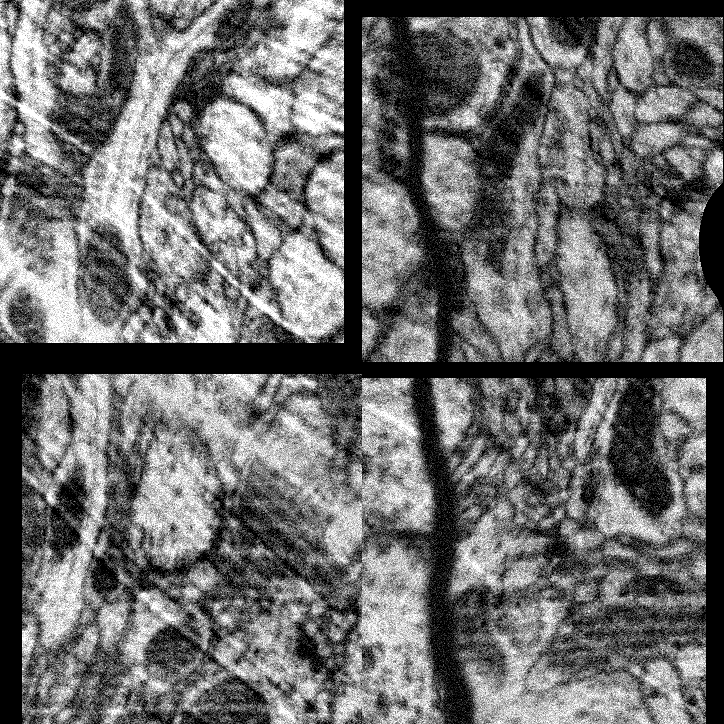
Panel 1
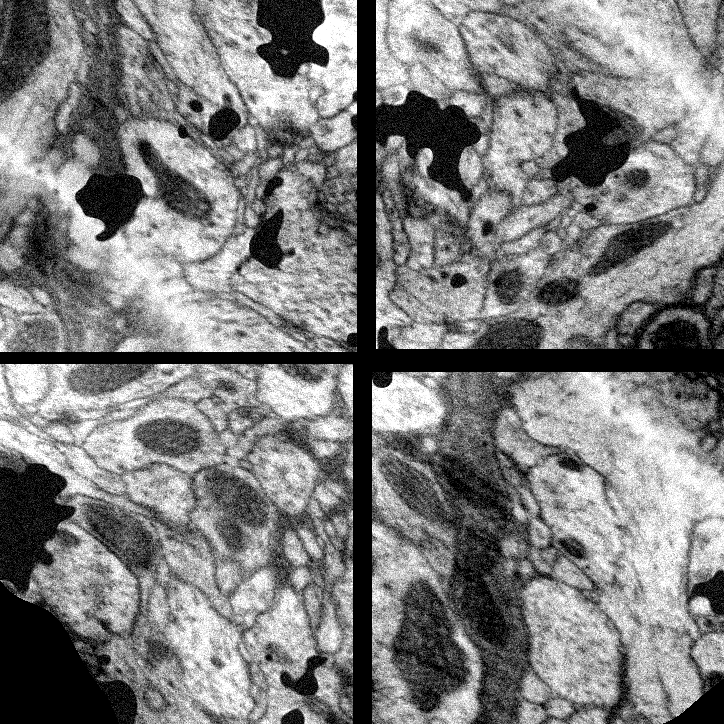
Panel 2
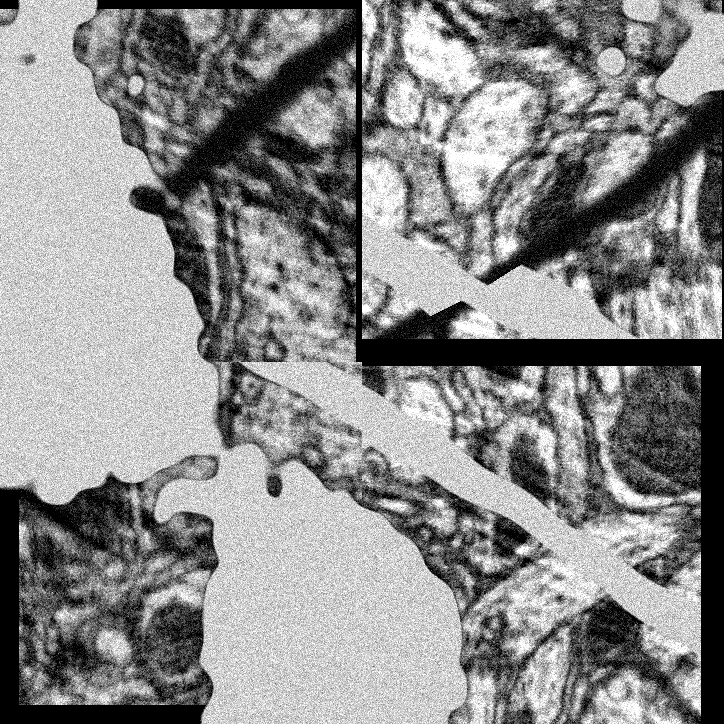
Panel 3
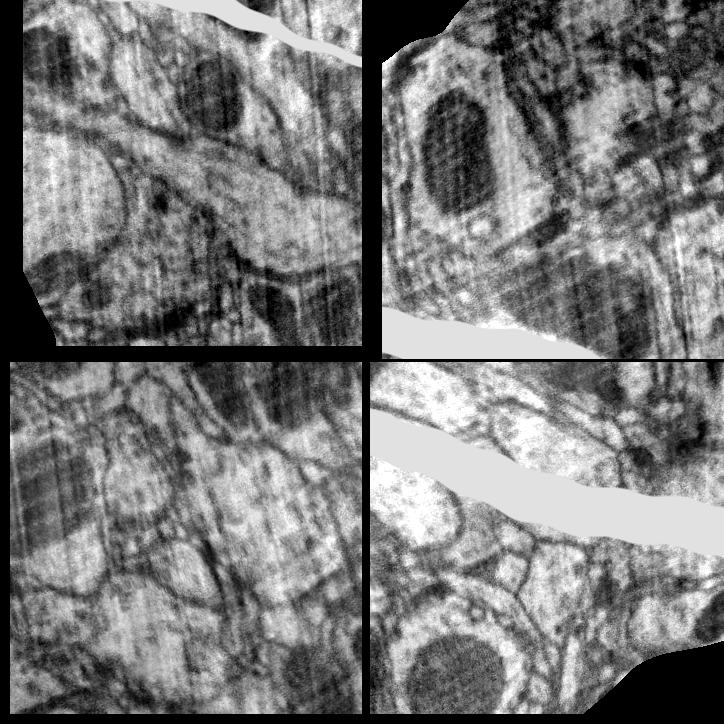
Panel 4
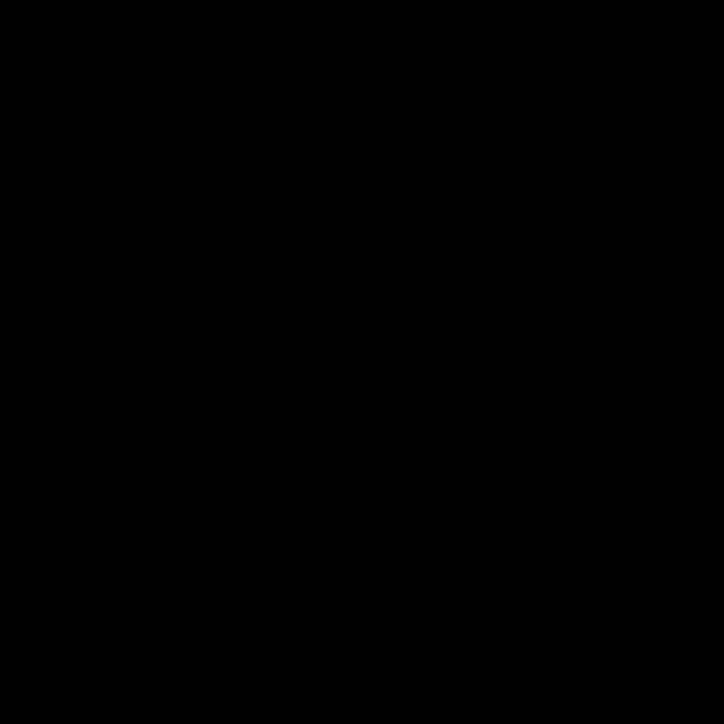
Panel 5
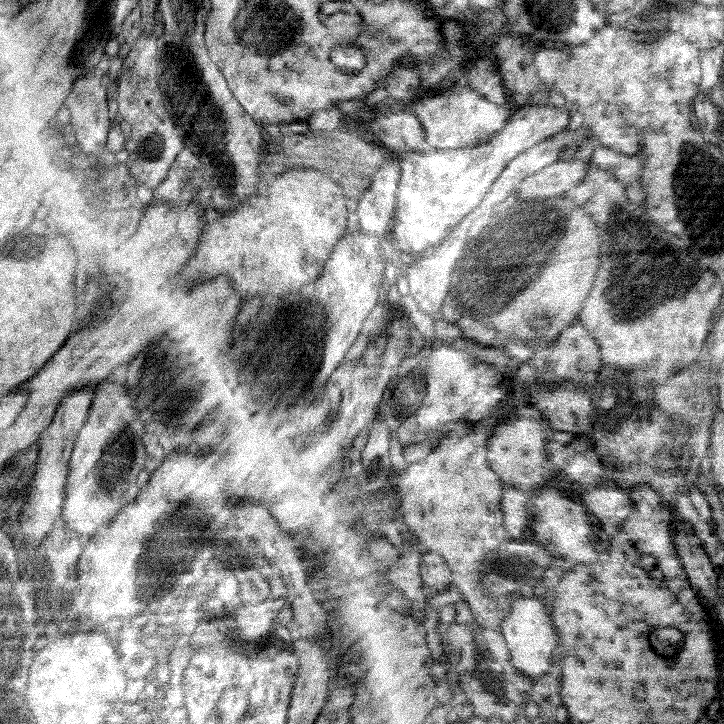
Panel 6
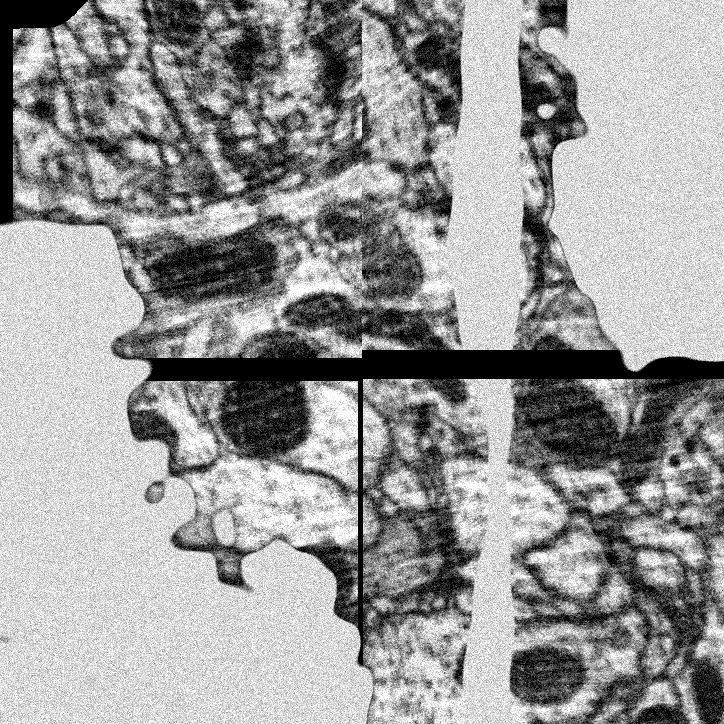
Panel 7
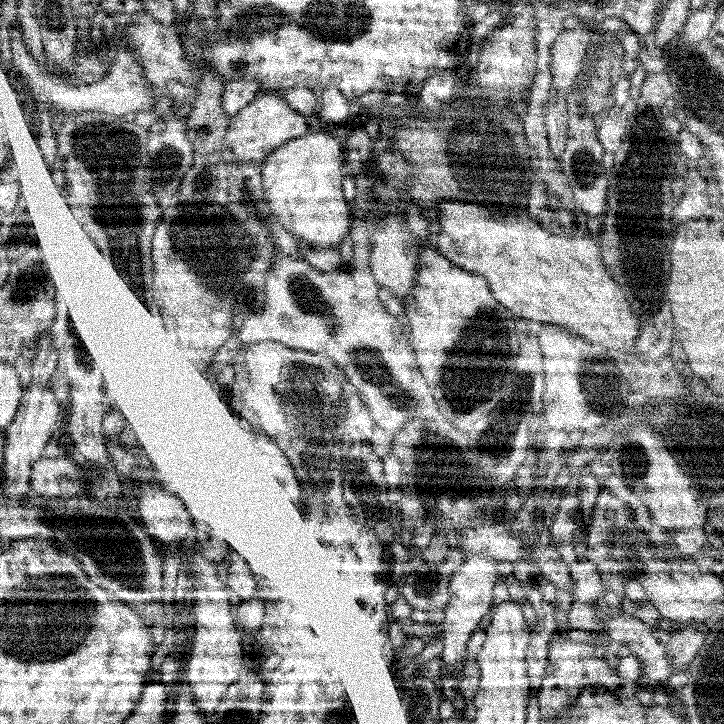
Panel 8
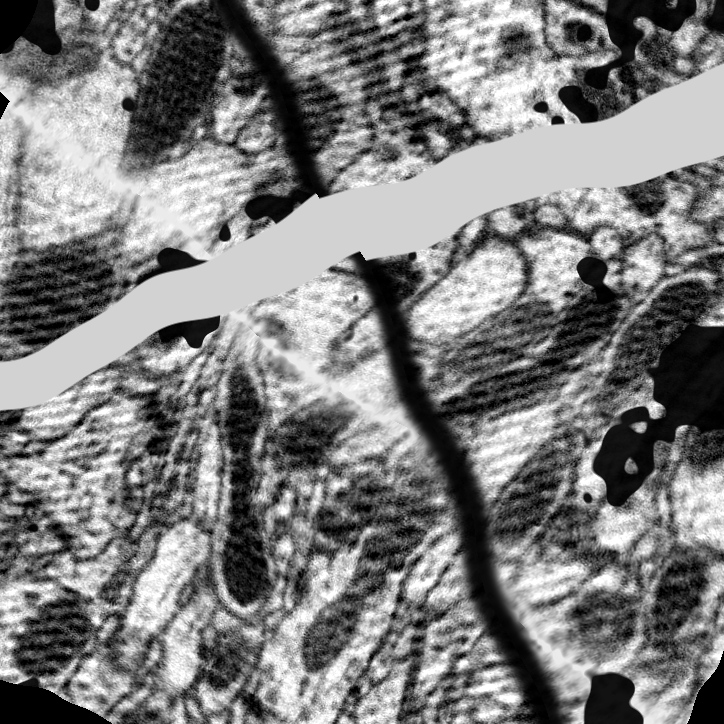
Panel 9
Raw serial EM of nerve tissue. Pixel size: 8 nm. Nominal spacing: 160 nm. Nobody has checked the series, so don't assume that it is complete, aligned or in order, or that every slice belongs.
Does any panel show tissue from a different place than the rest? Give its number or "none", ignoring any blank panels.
2

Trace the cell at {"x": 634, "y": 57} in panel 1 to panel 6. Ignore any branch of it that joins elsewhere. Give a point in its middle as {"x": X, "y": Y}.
{"x": 88, "y": 102}

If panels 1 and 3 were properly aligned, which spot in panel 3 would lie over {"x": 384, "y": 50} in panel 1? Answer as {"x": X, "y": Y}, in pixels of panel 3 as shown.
{"x": 378, "y": 15}

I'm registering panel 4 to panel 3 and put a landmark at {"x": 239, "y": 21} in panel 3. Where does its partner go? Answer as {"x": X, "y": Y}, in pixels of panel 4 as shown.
{"x": 290, "y": 98}

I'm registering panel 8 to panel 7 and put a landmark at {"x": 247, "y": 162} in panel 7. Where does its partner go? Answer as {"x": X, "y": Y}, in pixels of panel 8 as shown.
{"x": 412, "y": 590}

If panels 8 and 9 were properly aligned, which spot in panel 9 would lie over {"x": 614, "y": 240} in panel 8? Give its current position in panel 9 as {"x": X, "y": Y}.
{"x": 190, "y": 127}

